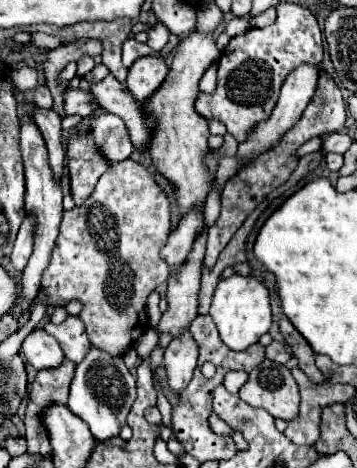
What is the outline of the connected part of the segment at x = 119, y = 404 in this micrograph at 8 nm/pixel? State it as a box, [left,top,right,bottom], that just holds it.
[68,348,136,442]

